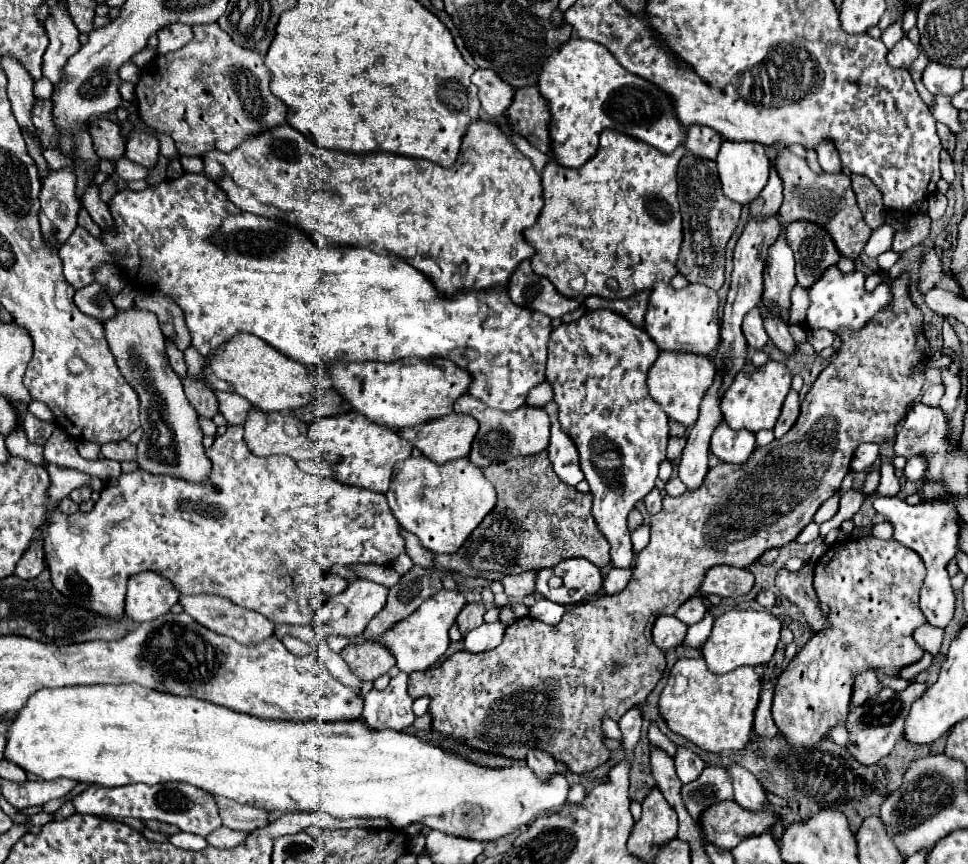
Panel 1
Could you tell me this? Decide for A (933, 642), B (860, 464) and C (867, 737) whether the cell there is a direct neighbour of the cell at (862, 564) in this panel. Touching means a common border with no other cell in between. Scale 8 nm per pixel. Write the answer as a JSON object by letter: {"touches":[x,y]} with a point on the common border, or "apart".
{"A":{"touches":[915,640]},"B":"apart","C":{"touches":[846,715]}}

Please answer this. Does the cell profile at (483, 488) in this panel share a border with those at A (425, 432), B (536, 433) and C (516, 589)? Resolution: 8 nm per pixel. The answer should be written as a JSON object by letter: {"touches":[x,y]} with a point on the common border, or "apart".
{"A":{"touches":[444,462]},"B":{"touches":[473,463]},"C":"apart"}

